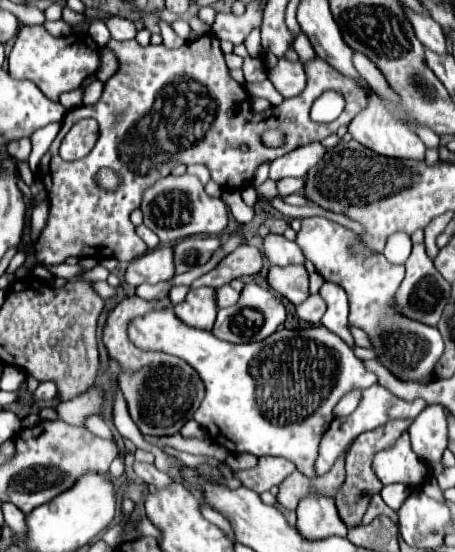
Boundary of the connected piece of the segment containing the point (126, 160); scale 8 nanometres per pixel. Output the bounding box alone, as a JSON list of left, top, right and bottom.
[34,34,372,288]

